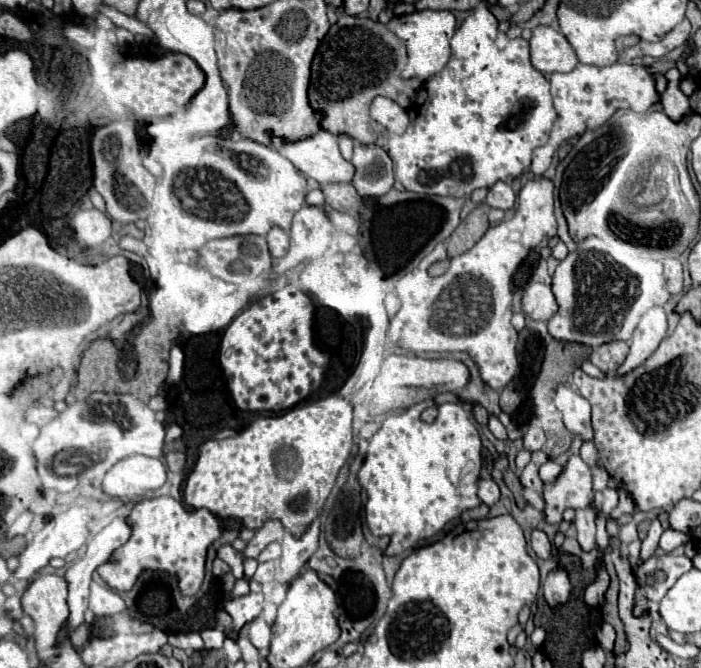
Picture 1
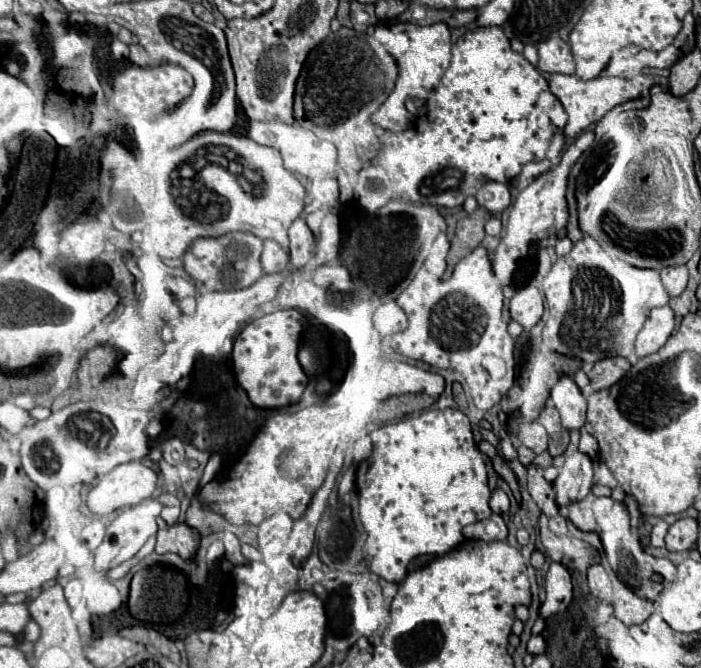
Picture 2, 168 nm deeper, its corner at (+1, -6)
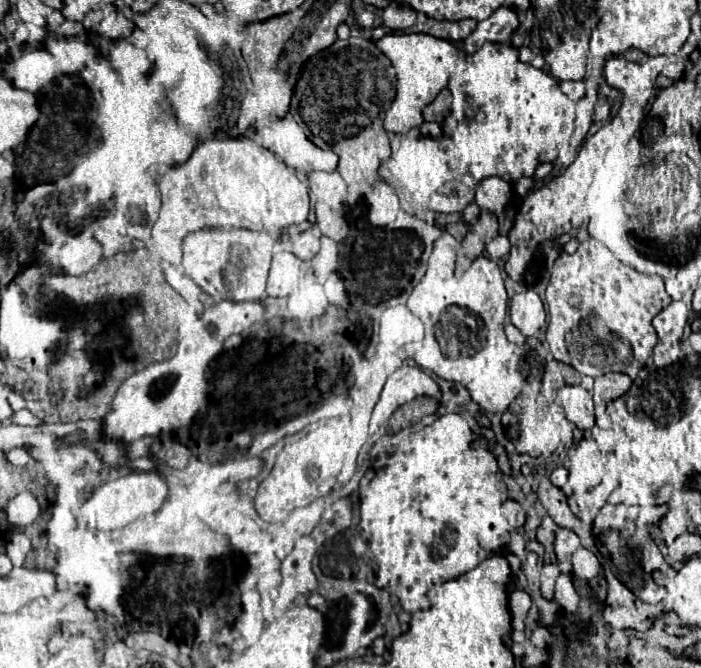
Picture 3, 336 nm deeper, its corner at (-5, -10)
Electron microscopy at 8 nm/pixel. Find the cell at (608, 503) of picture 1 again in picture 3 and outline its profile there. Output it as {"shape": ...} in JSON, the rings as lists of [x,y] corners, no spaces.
{"shape":[[[605,504],[597,518],[595,518],[595,526],[591,526],[595,544],[599,548],[599,552],[605,552],[605,558],[611,566],[611,572],[615,576],[615,580],[619,580],[625,588],[629,588],[641,602],[649,602],[649,604],[657,604],[661,602],[665,590],[655,586],[655,582],[651,580],[651,572],[659,570],[665,562],[663,556],[659,554],[657,546],[651,542],[649,538],[649,526],[659,520],[659,516],[663,514],[663,504],[657,506],[625,506],[625,504]]]}

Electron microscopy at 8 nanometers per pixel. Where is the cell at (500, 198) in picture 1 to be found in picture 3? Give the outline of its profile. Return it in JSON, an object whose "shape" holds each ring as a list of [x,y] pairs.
{"shape":[[[489,176],[477,184],[475,204],[485,212],[499,212],[511,196],[511,184],[499,176]]]}

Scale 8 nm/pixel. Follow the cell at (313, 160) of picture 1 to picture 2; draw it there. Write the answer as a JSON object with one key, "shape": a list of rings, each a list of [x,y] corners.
{"shape":[[[253,122],[249,128],[249,138],[261,146],[271,146],[281,152],[285,168],[297,172],[305,178],[335,178],[337,150],[331,142],[317,138],[311,130],[305,130],[299,124],[281,124],[281,122]]]}

